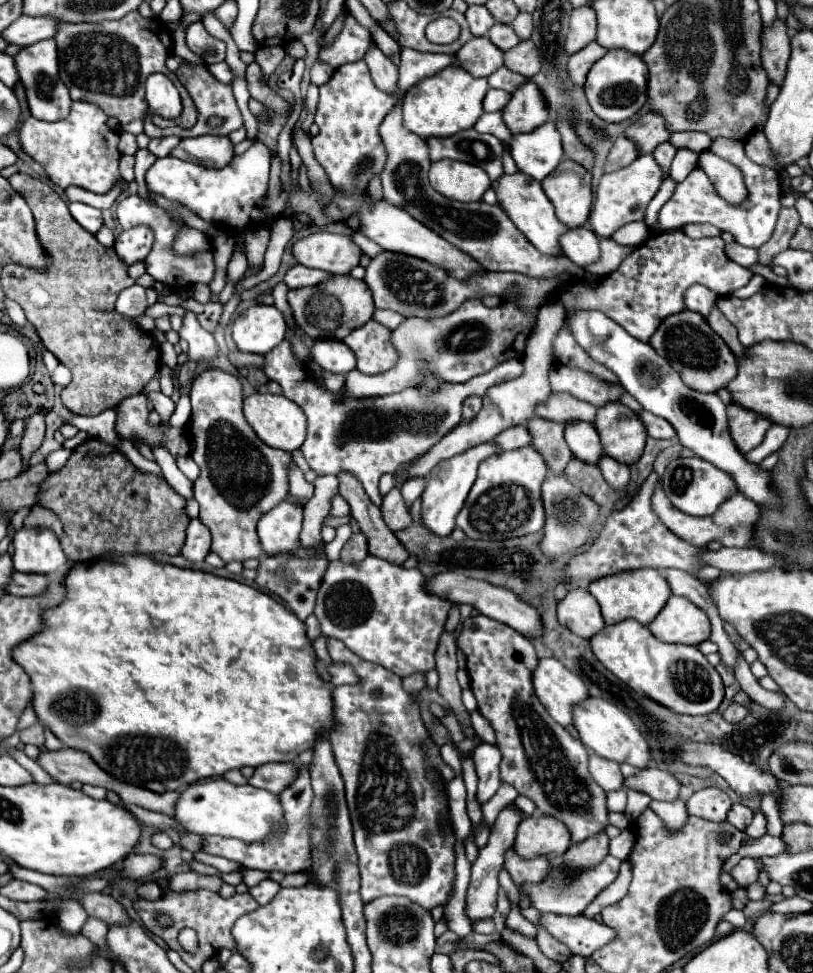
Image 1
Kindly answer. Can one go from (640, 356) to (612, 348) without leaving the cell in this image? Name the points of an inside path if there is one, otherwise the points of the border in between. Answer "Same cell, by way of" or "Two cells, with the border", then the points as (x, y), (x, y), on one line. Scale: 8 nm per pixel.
Same cell, by way of (626, 350)

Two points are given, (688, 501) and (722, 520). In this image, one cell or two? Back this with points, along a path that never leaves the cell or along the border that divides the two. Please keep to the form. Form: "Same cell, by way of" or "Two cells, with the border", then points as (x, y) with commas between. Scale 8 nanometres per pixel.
Two cells, with the border (669, 498), (679, 511), (700, 518), (714, 515), (719, 510), (719, 507), (728, 501)

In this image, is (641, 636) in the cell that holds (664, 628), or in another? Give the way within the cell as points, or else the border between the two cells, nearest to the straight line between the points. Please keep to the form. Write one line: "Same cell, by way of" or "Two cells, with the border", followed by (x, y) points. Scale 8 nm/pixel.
Two cells, with the border (647, 626), (649, 628), (649, 631), (651, 631), (651, 633), (657, 639), (659, 639), (659, 641), (663, 641), (663, 643), (697, 646)

